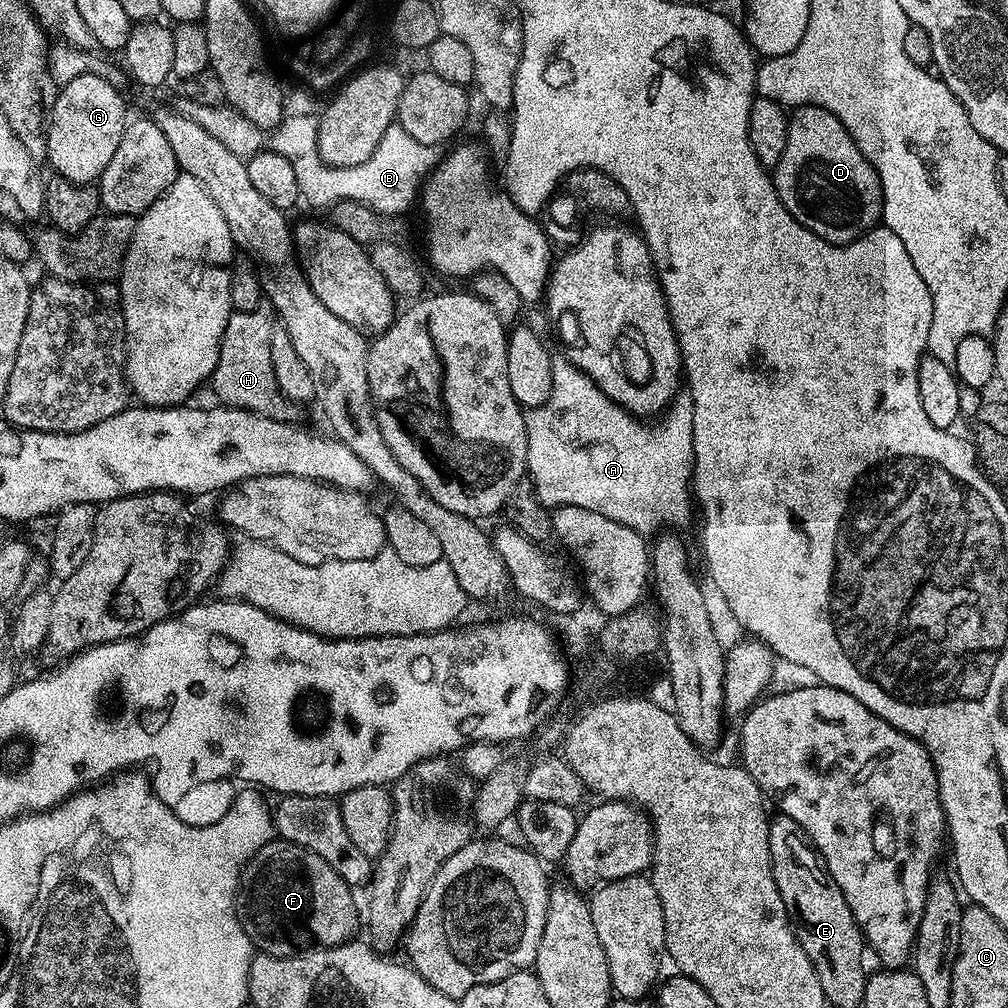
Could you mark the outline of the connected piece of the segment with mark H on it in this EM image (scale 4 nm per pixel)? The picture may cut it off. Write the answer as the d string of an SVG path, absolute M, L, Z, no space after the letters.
M261 306L253 312L233 311L222 334L220 353L216 369L210 377L210 385L216 391L221 405L229 408L245 408L248 412L259 412L261 416L285 419L284 411L290 408L289 401L280 393L274 378L274 366L270 366L270 338L274 316L267 307Z

